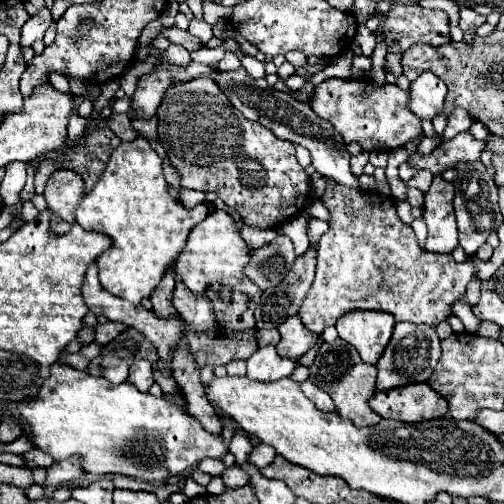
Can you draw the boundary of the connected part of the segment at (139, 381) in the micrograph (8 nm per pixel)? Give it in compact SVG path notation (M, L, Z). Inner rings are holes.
M135 361L129 369L129 377L127 377L129 383L133 383L141 393L147 393L149 387L153 385L153 369L151 369L151 363L149 361Z

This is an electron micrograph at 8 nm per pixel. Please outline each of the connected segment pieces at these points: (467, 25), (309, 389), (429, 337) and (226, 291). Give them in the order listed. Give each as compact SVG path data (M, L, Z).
M461 9L461 17L459 17L459 27L463 31L469 31L469 29L477 29L479 25L485 23L485 17L481 17L479 13L475 13L473 9Z
M303 381L303 383L299 383L299 387L323 413L333 413L335 411L335 405L333 405L331 397L325 391L321 391L317 385L313 385L311 381Z
M397 323L393 337L377 361L377 389L395 389L409 383L423 383L431 377L437 361L441 357L439 337L429 325L413 325L413 323Z
M215 209L191 229L187 245L175 263L175 275L185 283L185 287L193 293L205 295L215 307L217 323L233 331L255 329L253 311L261 299L261 289L243 275L243 267L249 263L247 251L247 245L233 225L233 217L225 211Z

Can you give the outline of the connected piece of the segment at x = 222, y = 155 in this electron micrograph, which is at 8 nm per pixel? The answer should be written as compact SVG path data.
M197 77L185 83L173 83L157 109L159 141L167 149L171 165L181 175L181 187L197 191L213 191L217 197L239 213L245 225L257 229L277 229L289 217L301 213L309 201L309 175L295 159L295 145L277 139L261 123L245 119L221 93L211 77Z

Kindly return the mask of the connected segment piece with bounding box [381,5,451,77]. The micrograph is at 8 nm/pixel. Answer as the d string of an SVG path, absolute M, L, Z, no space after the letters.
M393 5L387 11L387 19L381 27L381 35L387 43L387 55L385 55L385 69L393 73L395 77L401 75L401 55L405 49L409 49L415 43L429 43L433 47L445 45L451 41L449 37L449 17L445 11L435 9L423 9L421 5Z

